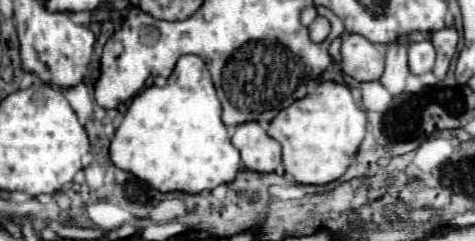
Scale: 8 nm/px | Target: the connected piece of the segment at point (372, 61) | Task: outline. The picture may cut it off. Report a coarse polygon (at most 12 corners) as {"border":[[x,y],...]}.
{"border":[[358,34],[342,36],[342,72],[380,80],[384,54]]}

